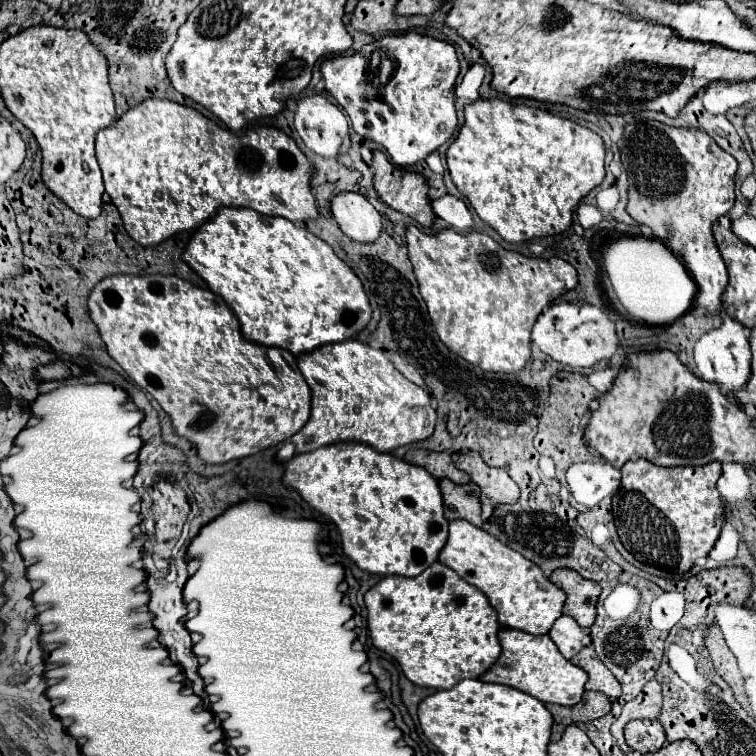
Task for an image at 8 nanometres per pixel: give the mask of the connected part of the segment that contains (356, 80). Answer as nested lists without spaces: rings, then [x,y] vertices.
[[[417,32],[391,34],[363,46],[353,56],[333,56],[321,64],[325,90],[345,108],[359,136],[379,142],[397,166],[411,166],[425,160],[457,130],[455,80],[459,74],[457,52],[451,44]]]

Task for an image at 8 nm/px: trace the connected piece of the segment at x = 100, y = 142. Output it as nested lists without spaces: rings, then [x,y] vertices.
[[[149,98],[97,134],[95,156],[103,172],[105,192],[117,206],[127,234],[141,246],[161,244],[173,234],[197,230],[205,220],[211,220],[221,206],[251,208],[259,214],[283,216],[291,222],[305,222],[319,216],[309,184],[313,174],[311,162],[291,136],[273,126],[257,126],[239,134],[227,132],[189,106]]]

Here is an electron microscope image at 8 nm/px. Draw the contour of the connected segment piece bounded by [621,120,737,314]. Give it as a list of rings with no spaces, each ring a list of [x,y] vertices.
[[[655,120],[625,126],[621,162],[629,176],[627,212],[651,228],[675,256],[681,258],[697,284],[697,304],[707,312],[723,310],[721,294],[727,286],[727,268],[713,242],[713,222],[735,204],[737,160],[697,128],[671,128]]]

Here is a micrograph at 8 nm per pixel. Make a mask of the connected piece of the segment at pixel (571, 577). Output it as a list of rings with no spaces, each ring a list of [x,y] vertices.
[[[567,568],[555,570],[549,580],[567,594],[563,614],[575,618],[581,628],[591,628],[597,618],[595,606],[601,594],[601,586],[597,586],[591,580],[585,580],[575,570],[567,570]]]

